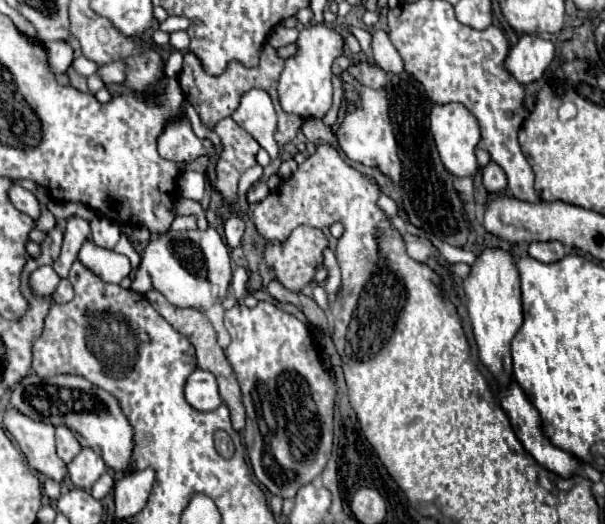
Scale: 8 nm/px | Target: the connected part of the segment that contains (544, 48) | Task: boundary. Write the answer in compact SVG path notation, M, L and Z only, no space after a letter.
M522 35L506 57L506 69L522 83L538 81L554 59L554 45L540 35Z

